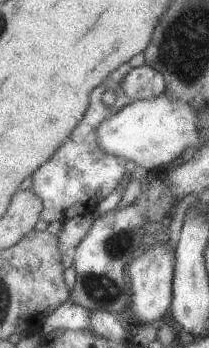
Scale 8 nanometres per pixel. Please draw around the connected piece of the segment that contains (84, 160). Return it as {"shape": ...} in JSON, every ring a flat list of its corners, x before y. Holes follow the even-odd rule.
{"shape":[[111,77,104,81,104,85,100,85,92,91,92,105,90,105,86,117,72,131,72,135,58,149,58,153,50,161,44,163,40,169,37,169,32,176,32,189,44,201,45,208,41,218,43,221,64,223,81,215,92,214,102,199,106,199,114,189,120,187,126,176,126,159,110,155,100,147,98,129,104,123,104,119,120,113,124,107,132,102,131,97,125,93,122,82,116,82],[106,91,116,93,116,101,111,106,102,101]]}

